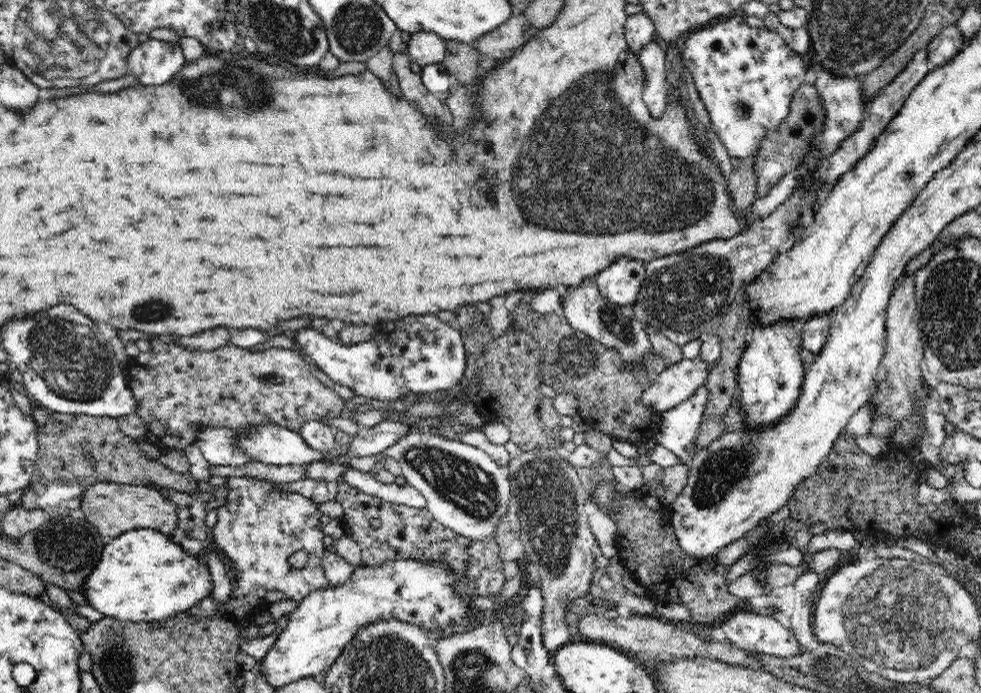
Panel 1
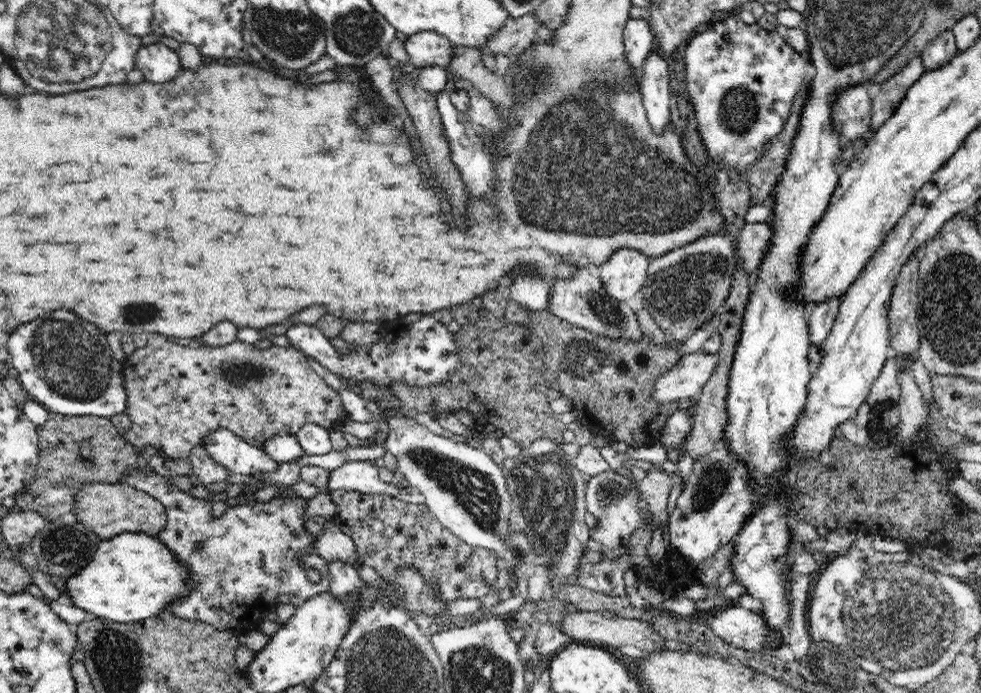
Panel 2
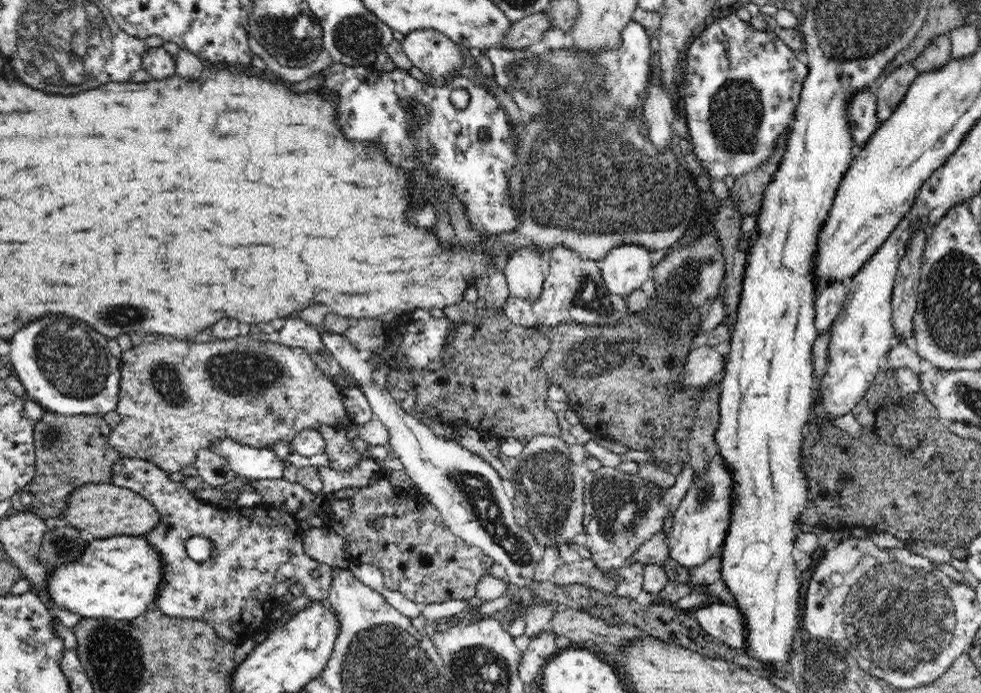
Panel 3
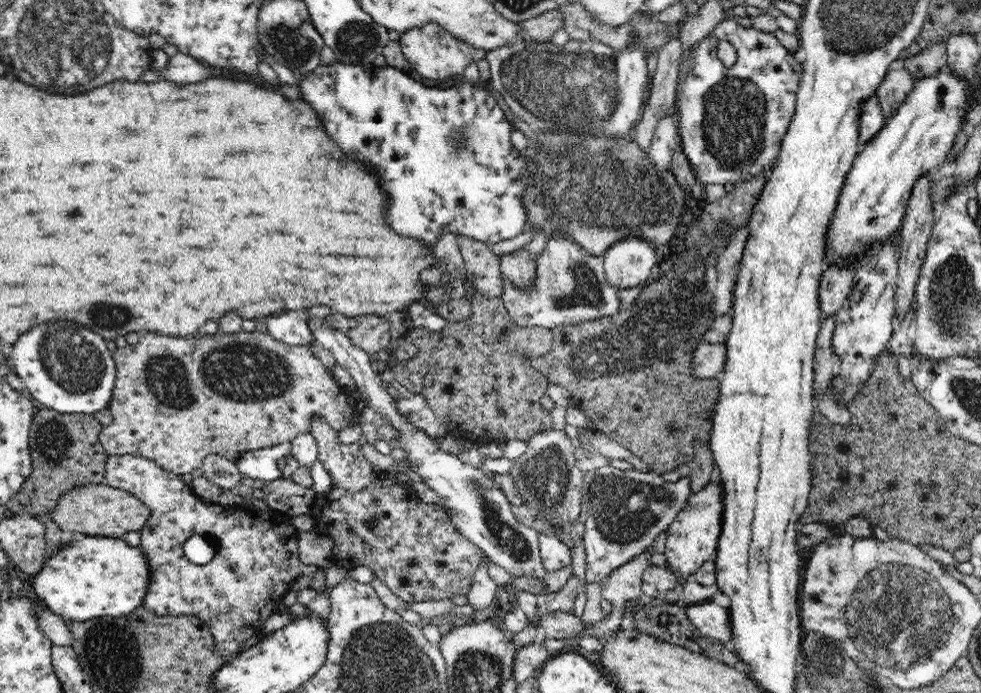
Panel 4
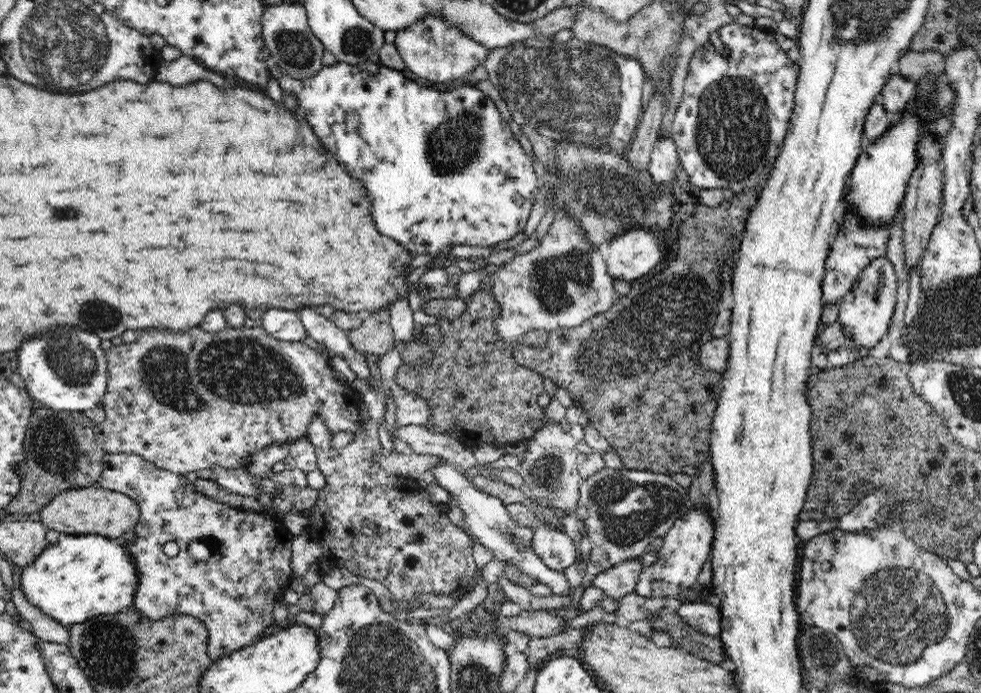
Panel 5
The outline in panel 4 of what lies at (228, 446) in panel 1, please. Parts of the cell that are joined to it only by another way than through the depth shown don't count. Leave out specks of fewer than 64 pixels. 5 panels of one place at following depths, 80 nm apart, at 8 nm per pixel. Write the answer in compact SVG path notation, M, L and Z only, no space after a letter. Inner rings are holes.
M291 443L277 444L268 448L246 450L234 458L234 464L242 476L273 481L282 477L278 460L291 454Z

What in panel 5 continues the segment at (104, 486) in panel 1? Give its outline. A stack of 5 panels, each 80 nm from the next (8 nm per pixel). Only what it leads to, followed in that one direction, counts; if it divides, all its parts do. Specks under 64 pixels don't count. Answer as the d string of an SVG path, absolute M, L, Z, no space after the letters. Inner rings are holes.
M98 485L59 492L39 513L39 522L48 527L49 532L74 536L94 534L119 541L140 522L140 506L135 500L122 492L114 492Z

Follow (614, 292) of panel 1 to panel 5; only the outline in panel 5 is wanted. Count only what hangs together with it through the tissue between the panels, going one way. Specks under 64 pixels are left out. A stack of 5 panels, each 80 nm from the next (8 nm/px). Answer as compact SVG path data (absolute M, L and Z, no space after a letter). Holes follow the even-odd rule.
M633 228L611 240L607 258L613 279L632 283L646 278L662 260L660 241L646 228Z

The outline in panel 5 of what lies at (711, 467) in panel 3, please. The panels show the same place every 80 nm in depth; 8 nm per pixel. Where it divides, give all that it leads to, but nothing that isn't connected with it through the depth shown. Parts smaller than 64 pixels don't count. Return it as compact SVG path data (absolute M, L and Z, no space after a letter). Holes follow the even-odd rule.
M708 505L693 506L686 509L685 514L677 521L663 537L658 558L651 566L642 570L635 593L644 598L656 596L664 598L681 597L682 591L697 585L697 577L703 564L710 558L712 544L715 540L716 522L712 519L712 510Z

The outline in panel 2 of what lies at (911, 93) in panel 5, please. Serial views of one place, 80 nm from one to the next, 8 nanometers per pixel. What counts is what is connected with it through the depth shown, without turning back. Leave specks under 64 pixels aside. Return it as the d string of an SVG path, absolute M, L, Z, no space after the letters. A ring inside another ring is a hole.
M914 58L909 64L906 64L900 72L885 80L880 86L878 96L872 100L872 118L870 118L870 128L868 134L863 139L866 144L867 138L875 130L878 130L890 118L897 107L906 97L908 88L914 86L914 83L926 72L922 65L922 58Z

